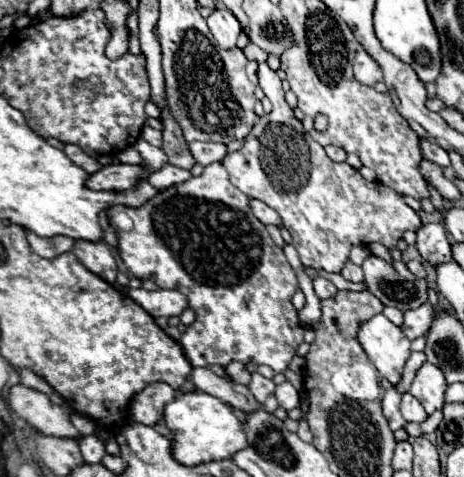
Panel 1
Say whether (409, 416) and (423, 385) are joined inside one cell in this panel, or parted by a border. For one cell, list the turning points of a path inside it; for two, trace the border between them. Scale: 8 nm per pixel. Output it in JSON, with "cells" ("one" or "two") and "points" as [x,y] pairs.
{"cells":"two","points":[[409,392],[420,401],[420,404],[422,404],[424,410],[429,415]]}

